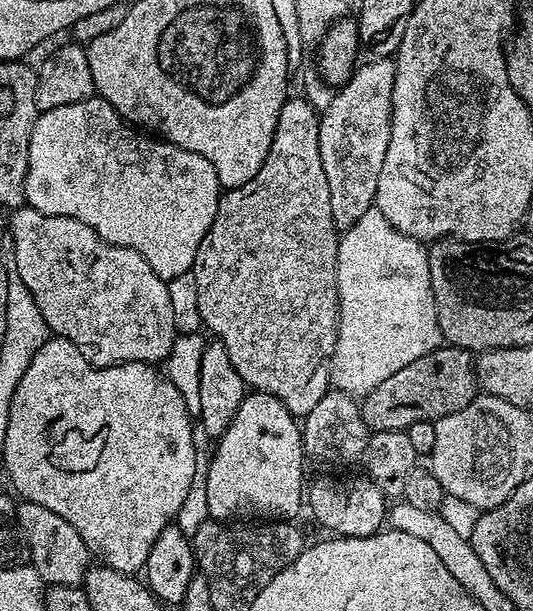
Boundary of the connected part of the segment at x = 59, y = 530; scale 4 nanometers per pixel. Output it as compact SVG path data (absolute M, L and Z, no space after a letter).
M22 501L16 507L16 522L30 550L30 563L43 584L77 587L83 582L92 556L80 533L76 533L60 513L52 513L52 509L44 509L44 505Z

